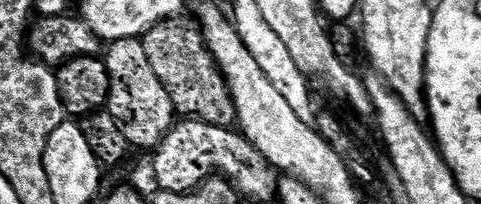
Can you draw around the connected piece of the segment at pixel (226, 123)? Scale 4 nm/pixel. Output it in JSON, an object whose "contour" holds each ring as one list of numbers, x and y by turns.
{"contour":[[164,20,141,37,153,74,157,74,157,78,161,78,161,86,169,90,176,113,213,126,231,128,235,124,235,106,229,86,217,62,209,54,202,35,192,25,191,29,189,25,179,23,183,22]]}

